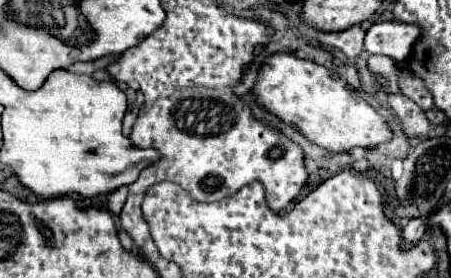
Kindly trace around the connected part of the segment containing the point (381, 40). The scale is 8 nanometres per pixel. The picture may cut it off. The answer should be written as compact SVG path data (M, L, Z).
M382 21L382 23L374 23L366 31L364 49L368 53L388 55L392 59L398 59L398 63L402 63L408 59L416 37L418 37L418 27L410 23Z

